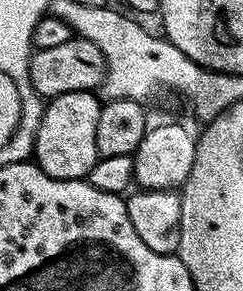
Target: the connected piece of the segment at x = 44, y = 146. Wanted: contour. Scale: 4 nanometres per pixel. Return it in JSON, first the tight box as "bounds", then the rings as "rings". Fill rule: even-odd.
{"bounds":[32,92,103,181],"rings":[[[93,92],[69,93],[49,98],[48,104],[42,110],[32,154],[33,160],[49,177],[61,181],[80,181],[89,178],[92,167],[99,158],[96,151],[96,119],[100,119],[102,107],[103,102]]]}

